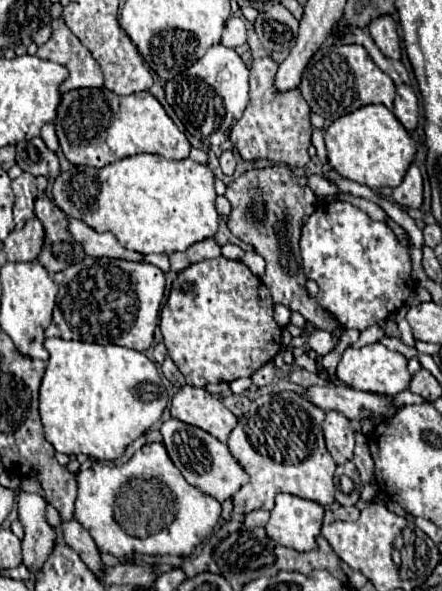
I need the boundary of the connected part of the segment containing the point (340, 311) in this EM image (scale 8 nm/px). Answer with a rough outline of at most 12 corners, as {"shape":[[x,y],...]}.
{"shape":[[352,203],[302,227],[306,279],[344,329],[412,295],[408,249]]}

